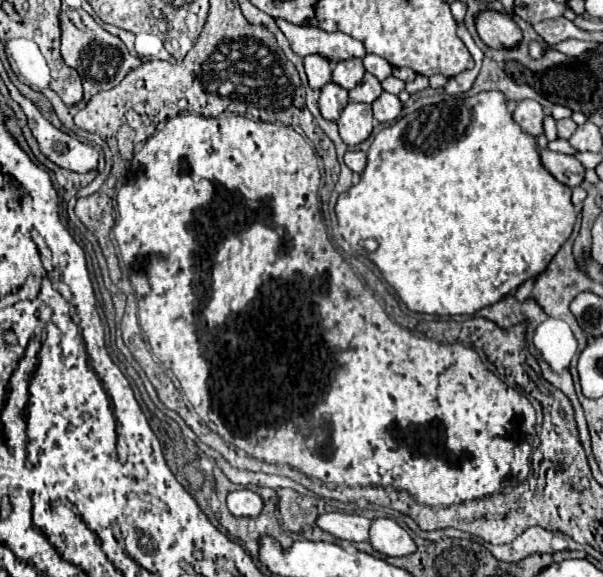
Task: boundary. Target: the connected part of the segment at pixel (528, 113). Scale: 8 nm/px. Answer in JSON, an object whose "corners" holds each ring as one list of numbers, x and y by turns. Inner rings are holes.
{"corners":[[521,100,519,106,513,112,517,124,533,136,541,136,543,134,543,120,545,120,545,110,539,102,535,100]]}

